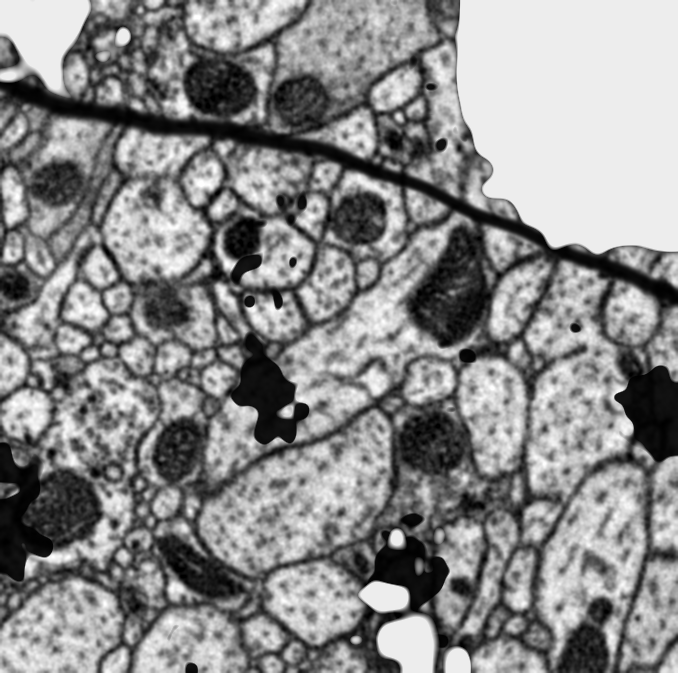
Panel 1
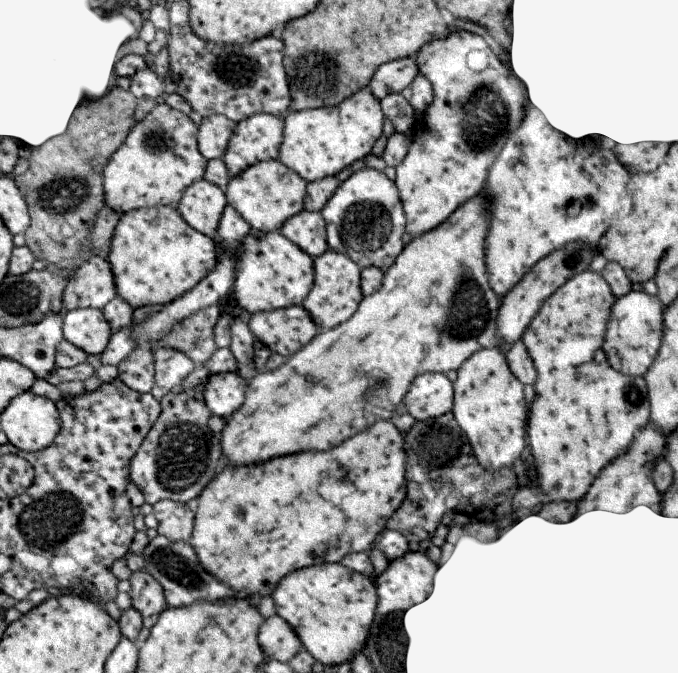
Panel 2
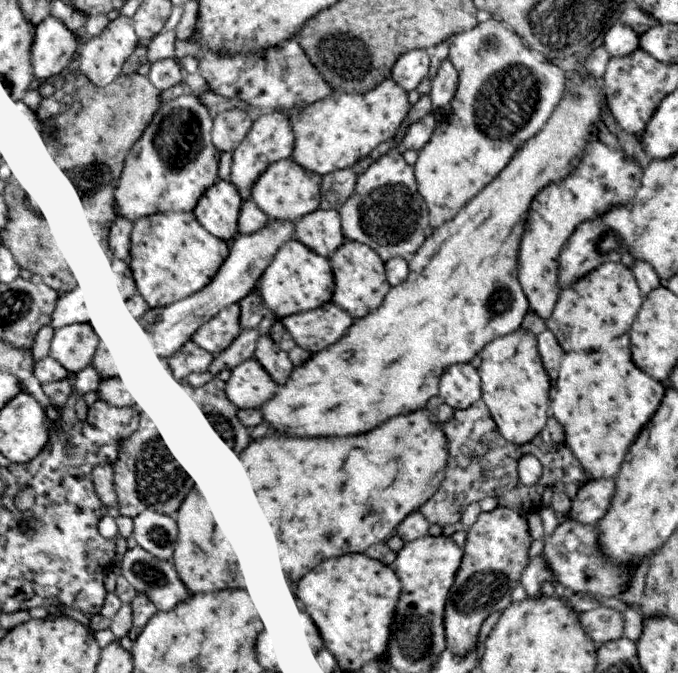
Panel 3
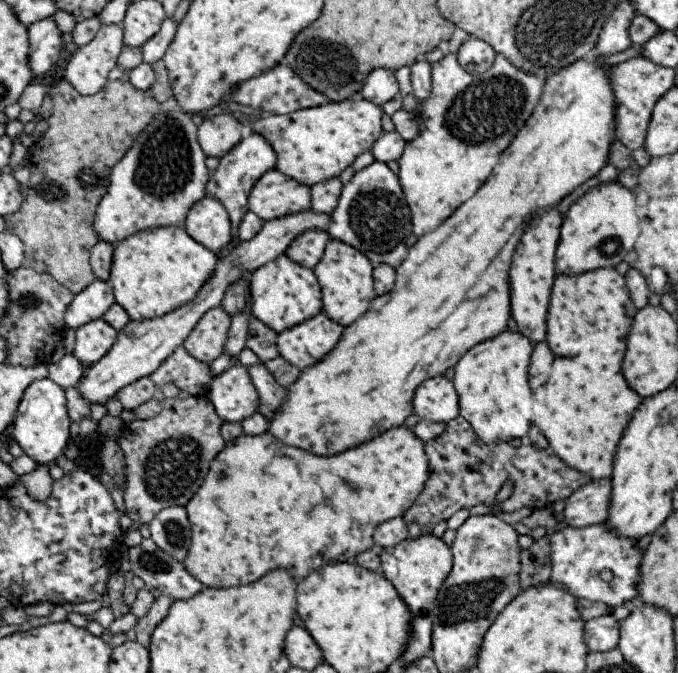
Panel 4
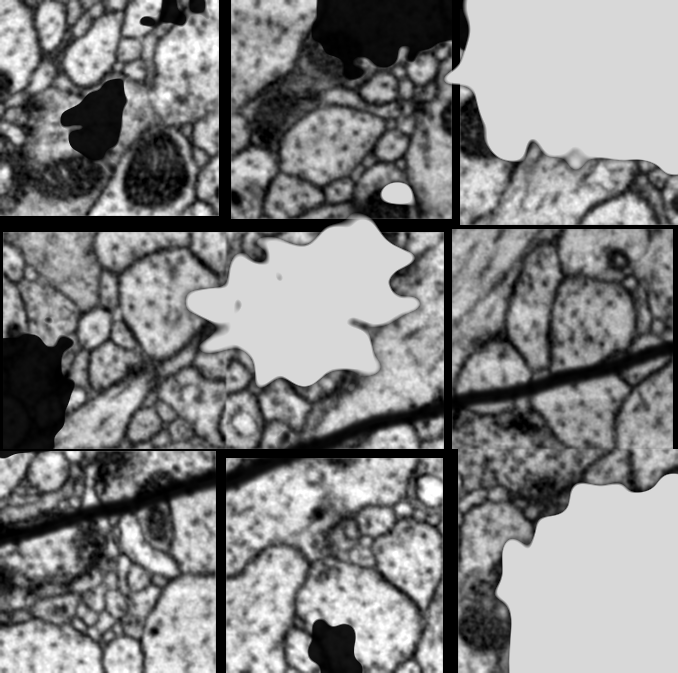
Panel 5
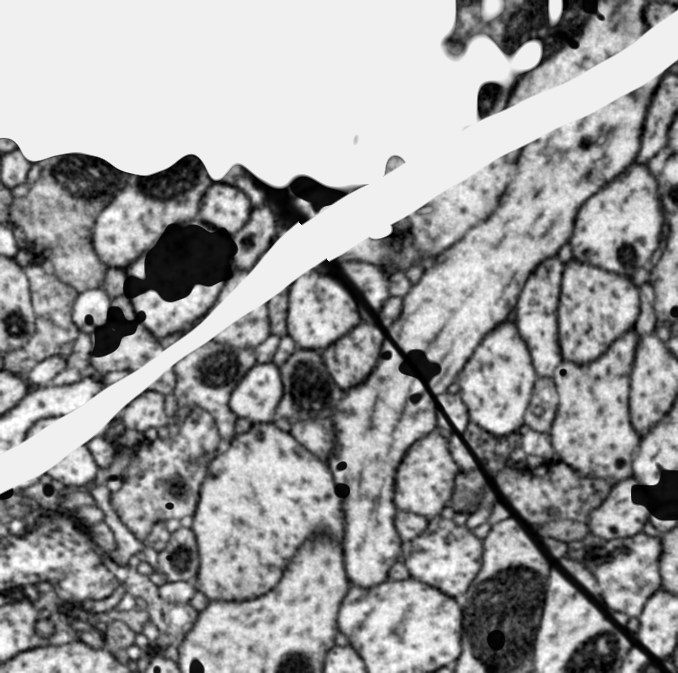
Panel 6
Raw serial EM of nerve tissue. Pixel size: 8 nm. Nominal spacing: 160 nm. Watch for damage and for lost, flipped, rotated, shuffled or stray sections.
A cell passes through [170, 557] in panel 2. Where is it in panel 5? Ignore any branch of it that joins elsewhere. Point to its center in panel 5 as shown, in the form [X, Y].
[131, 543]

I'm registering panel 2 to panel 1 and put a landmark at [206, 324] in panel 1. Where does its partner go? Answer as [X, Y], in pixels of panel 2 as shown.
[203, 335]

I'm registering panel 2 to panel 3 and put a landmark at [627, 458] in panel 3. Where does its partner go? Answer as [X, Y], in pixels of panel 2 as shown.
[608, 468]

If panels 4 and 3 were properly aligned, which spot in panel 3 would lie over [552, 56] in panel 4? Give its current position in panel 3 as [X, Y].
[568, 47]

